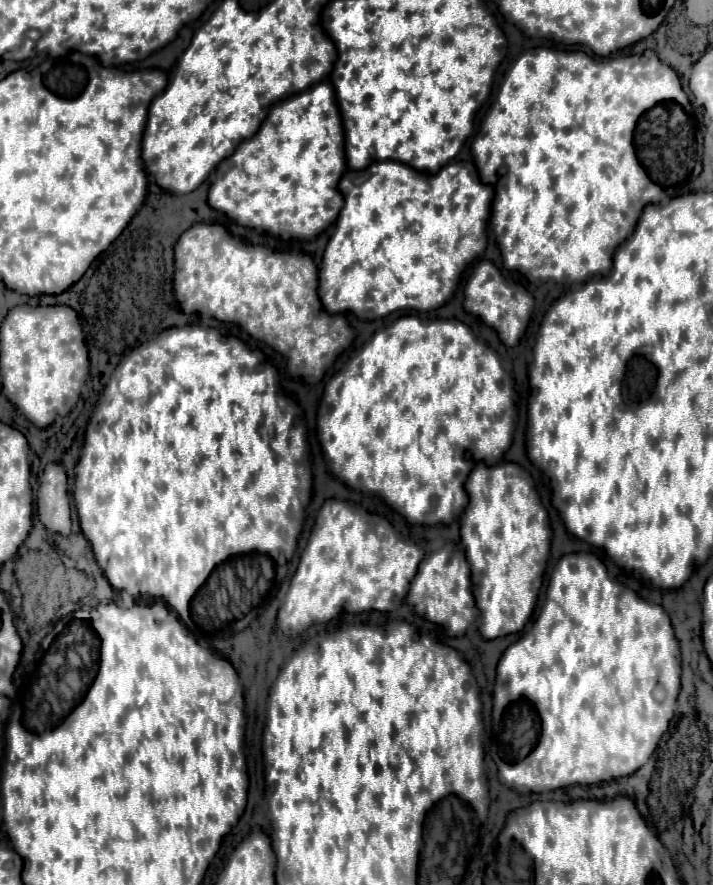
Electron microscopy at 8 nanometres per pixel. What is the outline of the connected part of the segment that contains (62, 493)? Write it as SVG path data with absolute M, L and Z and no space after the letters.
M47 465L41 477L37 491L37 515L47 533L69 535L71 507L67 499L67 475L61 465Z

